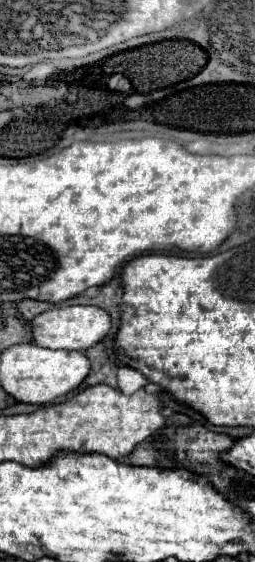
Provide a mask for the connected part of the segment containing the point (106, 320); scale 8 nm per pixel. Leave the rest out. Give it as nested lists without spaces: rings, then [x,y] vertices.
[[[75,305],[75,307],[59,307],[59,309],[49,309],[39,313],[33,321],[31,321],[31,333],[33,333],[33,341],[39,347],[45,349],[89,349],[95,343],[99,343],[111,329],[111,317],[107,311],[103,311],[101,307],[83,307],[83,305]]]

